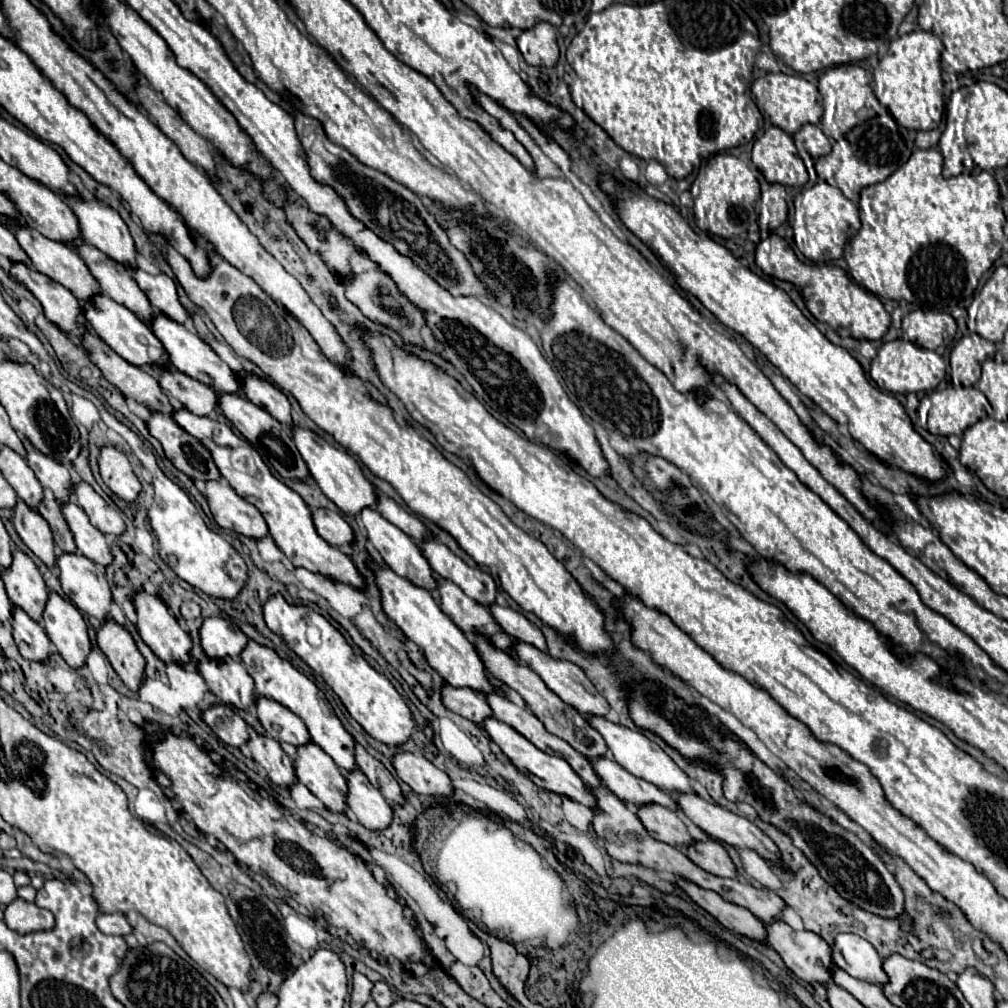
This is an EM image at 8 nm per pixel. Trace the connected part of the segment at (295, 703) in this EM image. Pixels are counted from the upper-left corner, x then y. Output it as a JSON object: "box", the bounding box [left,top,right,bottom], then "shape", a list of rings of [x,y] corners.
{"box":[242,641,358,771],"shape":[[[248,641],[246,649],[242,653],[242,665],[250,673],[250,677],[256,681],[256,693],[262,697],[268,697],[272,701],[278,701],[280,705],[284,705],[292,713],[296,713],[306,723],[312,741],[320,749],[324,749],[340,769],[344,769],[344,771],[358,769],[356,753],[354,753],[354,749],[356,749],[354,737],[344,729],[340,719],[334,715],[328,699],[324,697],[324,693],[308,677],[304,677],[300,671],[296,671],[288,661],[280,659],[272,649],[262,647],[254,641]]]}

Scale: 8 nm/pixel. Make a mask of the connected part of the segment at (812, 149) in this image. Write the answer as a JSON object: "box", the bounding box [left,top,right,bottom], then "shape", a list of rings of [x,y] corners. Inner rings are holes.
{"box":[793,125,830,187],"shape":[[[804,125],[793,136],[793,139],[809,175],[805,187],[812,187],[817,183],[815,161],[822,155],[830,153],[830,141],[828,141],[828,137],[822,133],[822,129],[818,125]]]}

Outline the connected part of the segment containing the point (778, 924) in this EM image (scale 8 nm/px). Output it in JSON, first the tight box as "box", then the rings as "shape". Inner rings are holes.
{"box":[766,921,832,983],"shape":[[[772,921],[766,925],[766,941],[768,945],[772,945],[772,949],[782,957],[784,965],[796,975],[800,977],[802,981],[806,983],[812,983],[812,981],[818,981],[818,983],[828,983],[832,977],[828,973],[828,969],[832,969],[832,949],[830,945],[818,937],[816,933],[812,931],[794,931],[790,925],[786,925],[784,921]]]}

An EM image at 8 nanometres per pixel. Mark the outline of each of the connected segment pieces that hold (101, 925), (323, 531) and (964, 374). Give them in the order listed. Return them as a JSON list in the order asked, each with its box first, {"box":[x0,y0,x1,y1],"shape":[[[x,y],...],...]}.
[{"box":[96,913,132,935],"shape":[[[104,913],[104,915],[96,917],[96,925],[106,935],[128,935],[128,933],[132,933],[132,927],[122,913]]]},{"box":[310,507,354,555],"shape":[[[310,507],[310,511],[312,511],[312,523],[316,525],[316,531],[320,533],[320,537],[324,541],[328,541],[328,545],[338,547],[340,551],[350,555],[352,553],[350,543],[354,537],[350,525],[338,513],[334,513],[330,509]]]},{"box":[950,334,982,387],"shape":[[[972,334],[957,341],[950,354],[951,385],[953,387],[973,386],[981,376],[982,363],[976,359],[976,347]]]}]

